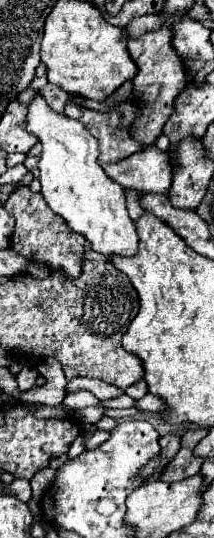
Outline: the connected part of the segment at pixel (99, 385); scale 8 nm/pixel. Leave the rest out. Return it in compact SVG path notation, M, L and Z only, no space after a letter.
M73 378L73 380L69 380L67 382L67 392L77 392L77 390L89 390L99 400L115 398L123 392L121 388L115 388L115 386L111 386L103 380L95 380L95 378Z

